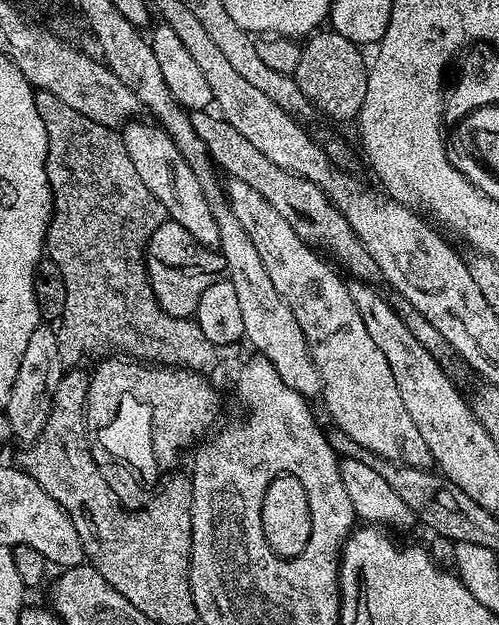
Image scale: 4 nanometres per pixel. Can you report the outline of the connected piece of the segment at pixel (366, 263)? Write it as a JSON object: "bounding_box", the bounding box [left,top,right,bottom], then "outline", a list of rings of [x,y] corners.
{"bounding_box":[190,109,380,283],"outline":[[[193,109],[190,116],[194,123],[194,131],[198,131],[198,137],[208,148],[208,156],[212,158],[213,162],[223,172],[225,169],[225,174],[242,179],[244,183],[250,183],[250,187],[254,187],[254,191],[258,191],[272,207],[278,210],[278,215],[282,215],[282,219],[286,219],[286,223],[290,223],[290,227],[294,227],[294,231],[298,231],[298,235],[303,241],[316,247],[320,247],[320,244],[325,241],[348,264],[349,271],[356,276],[356,279],[372,283],[380,277],[378,263],[374,263],[374,259],[370,259],[370,251],[366,251],[366,247],[362,247],[362,243],[358,239],[358,235],[354,233],[354,227],[350,225],[346,215],[318,186],[310,183],[310,179],[286,171],[282,167],[278,167],[278,163],[272,163],[270,159],[266,159],[266,155],[262,155],[262,151],[258,151],[258,147],[253,147],[239,131],[230,127],[230,123],[226,123],[224,117],[215,112],[208,109]]]}

